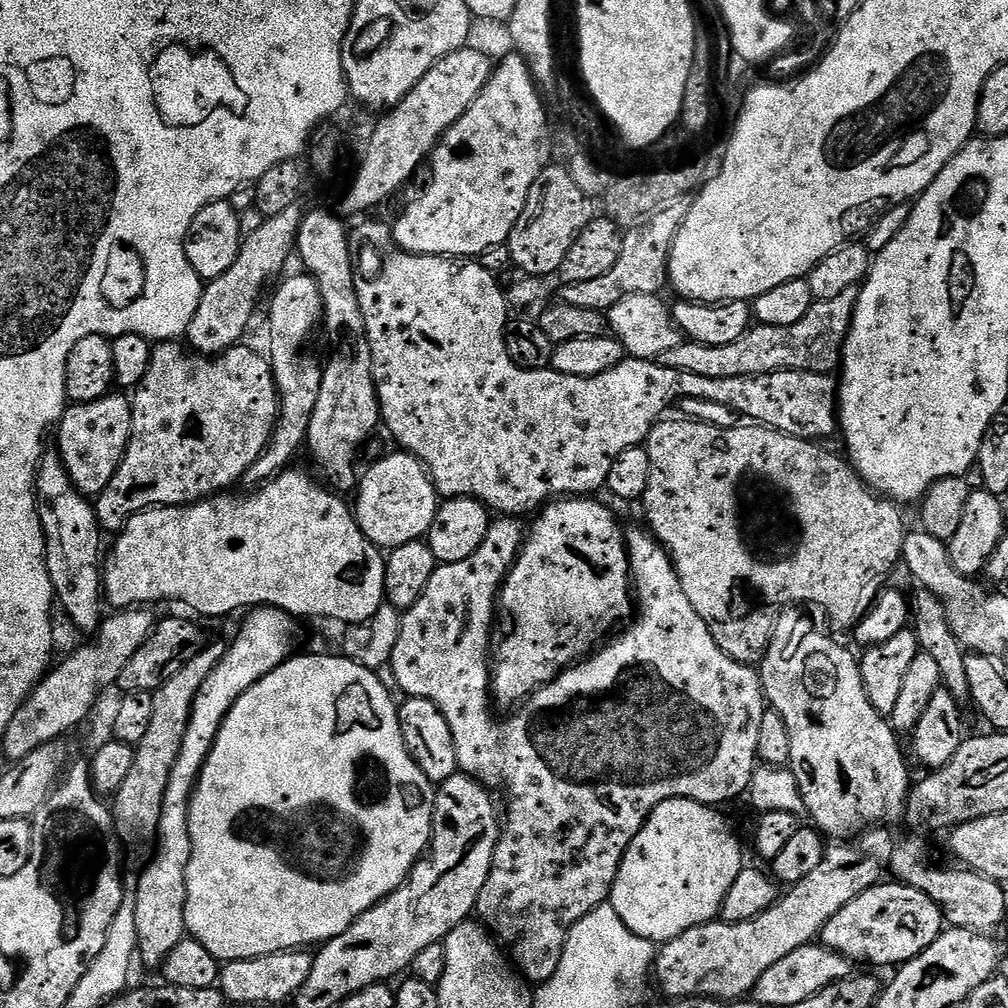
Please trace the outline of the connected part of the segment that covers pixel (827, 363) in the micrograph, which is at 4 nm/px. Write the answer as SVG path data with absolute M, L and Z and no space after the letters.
M860 288L842 290L838 298L826 298L812 303L806 318L794 322L794 326L770 326L757 323L748 329L738 342L730 346L706 346L695 342L682 342L674 350L666 350L662 362L667 368L690 374L702 374L702 378L738 378L757 376L771 372L822 372L832 374L841 367L844 343L852 325L852 315Z

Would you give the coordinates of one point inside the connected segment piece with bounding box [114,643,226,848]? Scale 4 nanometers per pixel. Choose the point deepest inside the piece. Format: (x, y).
(138, 809)

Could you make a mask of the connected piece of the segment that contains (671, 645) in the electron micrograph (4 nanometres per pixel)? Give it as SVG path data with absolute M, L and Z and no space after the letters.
M496 518L491 521L486 530L486 538L482 538L482 546L478 546L478 550L474 550L474 554L470 558L462 558L462 562L450 562L449 564L442 564L436 567L434 574L430 574L430 582L426 582L426 590L422 594L422 598L418 598L418 602L414 607L407 609L400 618L400 633L398 634L397 645L394 646L393 656L390 661L390 669L392 668L392 676L396 679L396 684L405 693L405 697L411 698L413 696L421 696L430 702L434 702L434 706L438 706L438 710L442 710L443 716L446 718L446 723L450 726L450 734L454 734L454 746L458 754L458 769L463 775L473 777L483 782L489 789L497 790L496 788L504 788L504 792L508 795L508 812L503 813L502 827L500 830L500 841L494 850L494 862L490 874L486 878L486 886L482 886L482 894L478 894L478 902L476 903L475 915L478 917L479 923L487 928L489 933L502 945L503 951L510 957L511 963L514 965L517 972L525 981L531 982L533 985L539 986L545 980L550 979L554 974L554 970L558 970L558 962L562 962L562 950L566 946L566 938L570 934L570 930L582 918L586 918L586 914L590 914L590 910L594 910L599 904L609 903L612 895L612 887L618 878L618 870L622 858L626 854L626 850L630 846L630 842L634 842L634 838L638 834L638 830L642 830L642 826L648 821L648 816L653 812L659 804L667 800L693 800L699 804L707 804L709 806L724 806L727 800L732 800L735 796L744 796L747 793L748 785L752 782L752 773L758 767L756 758L756 751L758 750L758 730L762 726L762 714L766 711L766 701L764 699L764 688L760 684L760 673L751 664L743 664L734 658L727 656L725 652L718 646L718 642L712 636L712 631L706 626L706 622L702 622L702 618L694 610L694 606L690 606L690 598L686 598L686 594L682 594L682 582L678 578L676 568L672 564L672 557L669 556L668 551L664 549L663 544L652 535L647 527L628 528L626 532L626 543L628 545L628 562L630 565L630 575L634 585L634 600L638 605L638 611L635 613L634 619L627 625L628 629L617 638L613 644L605 643L599 650L593 651L587 658L575 663L570 668L564 669L555 680L551 680L549 684L539 688L533 692L527 700L523 701L515 709L516 712L509 718L505 724L500 724L498 717L492 713L494 709L494 697L490 691L490 648L488 652L488 643L492 640L492 623L498 617L498 597L500 595L500 588L504 584L505 578L508 576L508 571L512 568L512 563L516 560L516 556L520 553L520 547L524 545L524 538L526 535L525 525L520 525L521 521L516 518Z

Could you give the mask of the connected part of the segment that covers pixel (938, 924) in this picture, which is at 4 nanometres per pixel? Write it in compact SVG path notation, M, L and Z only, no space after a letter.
M878 883L870 890L862 890L854 902L846 902L820 931L819 943L857 965L877 964L889 970L918 958L946 930L944 915L934 898L922 890L909 884L891 883Z

